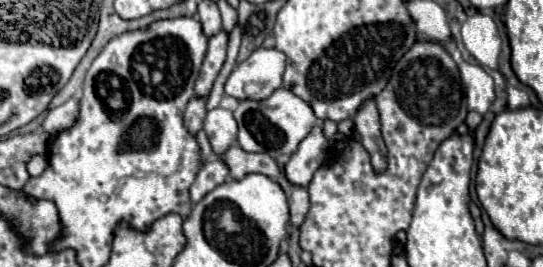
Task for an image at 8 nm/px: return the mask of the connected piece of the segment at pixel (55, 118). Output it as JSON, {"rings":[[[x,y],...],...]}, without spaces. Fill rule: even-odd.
{"rings":[[[70,98],[62,106],[50,110],[50,114],[46,116],[42,128],[50,134],[60,134],[60,132],[68,130],[76,122],[76,118],[78,118],[78,100]]]}

